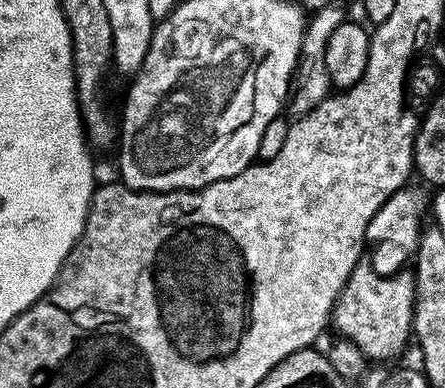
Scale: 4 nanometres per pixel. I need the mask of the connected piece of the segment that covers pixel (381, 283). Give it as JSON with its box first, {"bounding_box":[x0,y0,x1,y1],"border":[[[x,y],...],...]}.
{"bounding_box":[331,262,416,360],"border":[[[371,262],[357,263],[336,307],[332,310],[331,326],[337,336],[354,341],[369,360],[392,359],[400,355],[413,334],[412,316],[416,312],[416,281],[411,274],[379,275]]]}

